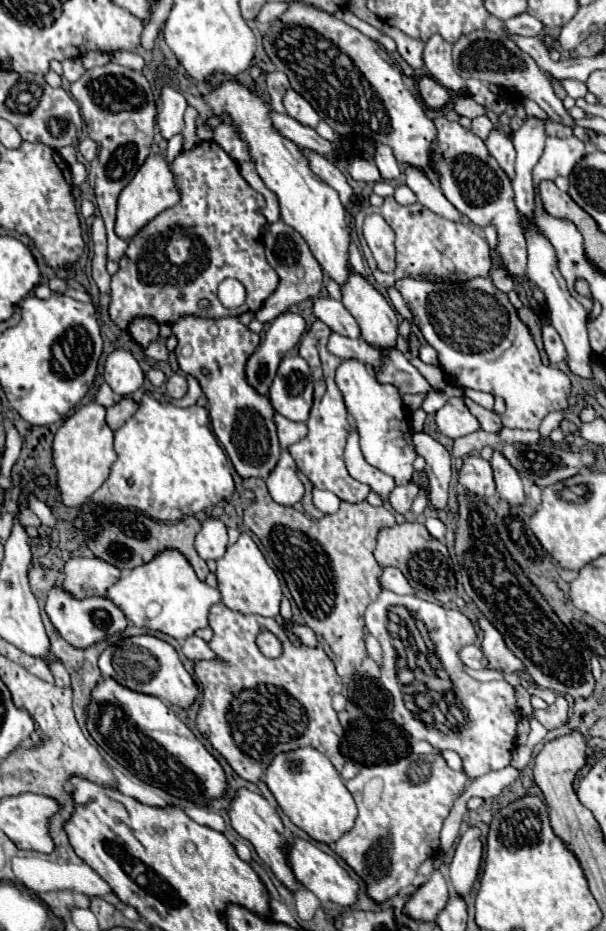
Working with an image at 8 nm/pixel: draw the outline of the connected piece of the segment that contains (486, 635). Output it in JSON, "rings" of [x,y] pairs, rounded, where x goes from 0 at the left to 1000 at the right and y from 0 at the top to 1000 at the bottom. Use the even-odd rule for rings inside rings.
{"rings":[[[792,664],[789,672],[795,677],[795,698],[799,698],[802,707],[812,711],[809,718],[825,715],[825,720],[865,722],[861,711],[832,694],[832,687],[825,685],[825,679],[802,664]]]}

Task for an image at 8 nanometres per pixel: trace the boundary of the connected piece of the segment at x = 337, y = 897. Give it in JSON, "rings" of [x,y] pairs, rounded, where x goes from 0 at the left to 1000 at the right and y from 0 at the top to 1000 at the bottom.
{"rings":[[[488,900],[485,902],[485,909],[479,911],[475,915],[475,922],[479,922],[479,930],[488,939],[488,943],[515,958],[528,965],[528,969],[535,971],[554,971],[561,975],[574,975],[574,973],[584,973],[587,967],[591,967],[591,947],[571,937],[571,932],[564,932],[558,928],[558,924],[538,915],[531,915],[525,909],[518,909],[515,904],[508,902],[495,902]]]}

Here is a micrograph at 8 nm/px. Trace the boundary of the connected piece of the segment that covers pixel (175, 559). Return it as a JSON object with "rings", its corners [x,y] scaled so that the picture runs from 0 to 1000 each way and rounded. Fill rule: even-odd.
{"rings":[[[271,591],[251,604],[215,612],[175,634],[175,642],[185,644],[221,672],[257,677],[290,687],[304,687],[327,675],[340,675],[347,651],[366,644],[356,632],[327,623],[314,604],[294,591]]]}

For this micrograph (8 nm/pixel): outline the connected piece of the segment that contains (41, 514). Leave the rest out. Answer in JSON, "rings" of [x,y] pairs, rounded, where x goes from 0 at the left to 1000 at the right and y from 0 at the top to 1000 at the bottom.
{"rings":[[[56,531],[46,535],[46,541],[50,541],[50,546],[59,550],[59,554],[69,559],[69,563],[83,563],[86,565],[86,554],[79,554],[83,552],[83,548],[79,548],[79,544],[73,541],[73,539],[66,539]]]}

